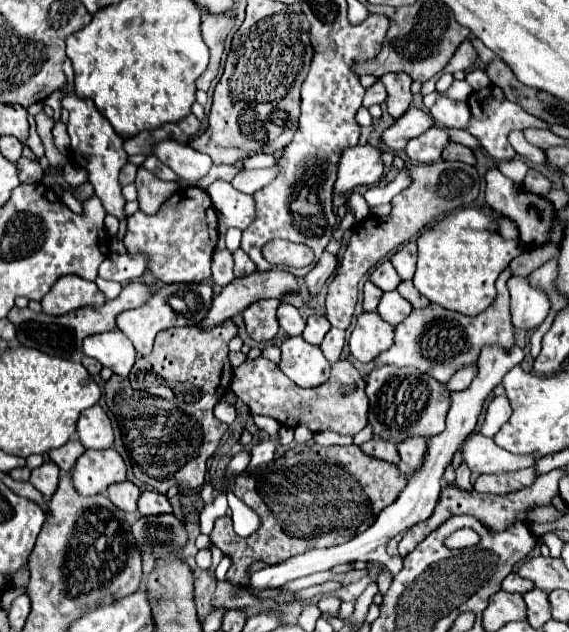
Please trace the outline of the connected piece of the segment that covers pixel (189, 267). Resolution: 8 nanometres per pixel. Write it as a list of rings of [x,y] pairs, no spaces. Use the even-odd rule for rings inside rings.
[[[189,186],[189,188],[181,188],[177,190],[169,200],[163,202],[161,210],[153,216],[143,214],[141,210],[135,212],[129,220],[127,220],[127,234],[123,238],[125,248],[129,254],[137,254],[137,252],[145,252],[149,256],[149,270],[165,284],[169,282],[203,282],[211,276],[211,254],[217,246],[217,214],[215,208],[211,204],[211,198],[207,196],[207,192]]]

